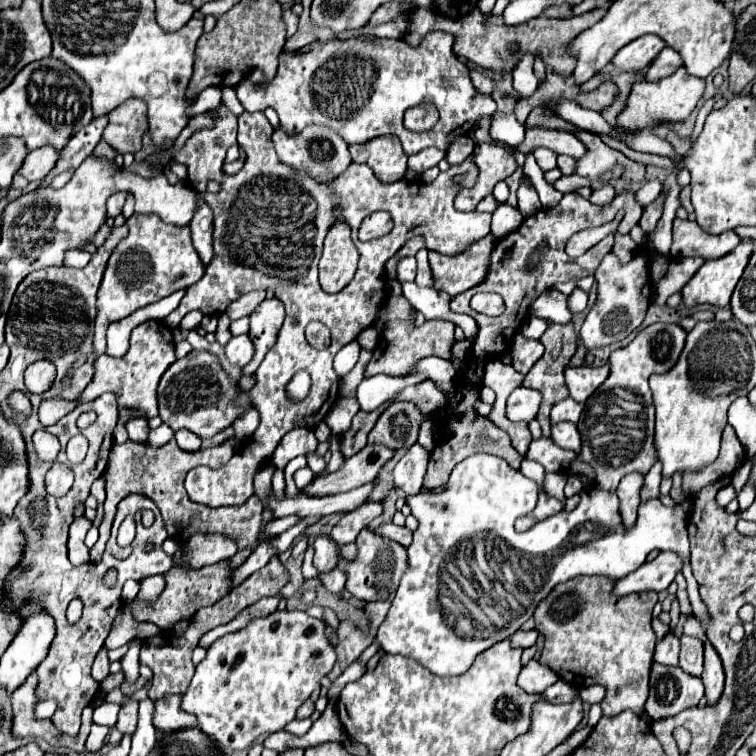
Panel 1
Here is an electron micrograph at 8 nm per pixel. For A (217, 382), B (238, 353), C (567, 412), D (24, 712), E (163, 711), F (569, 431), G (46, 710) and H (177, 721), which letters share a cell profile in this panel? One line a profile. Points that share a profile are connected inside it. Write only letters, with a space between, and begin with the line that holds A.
A
B
C
D
E H
F
G

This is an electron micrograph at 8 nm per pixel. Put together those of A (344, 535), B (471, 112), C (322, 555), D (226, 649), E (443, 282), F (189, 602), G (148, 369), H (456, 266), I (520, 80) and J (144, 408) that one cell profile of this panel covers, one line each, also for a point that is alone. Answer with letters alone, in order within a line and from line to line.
A
B
C
D
E H
F
G J
I

